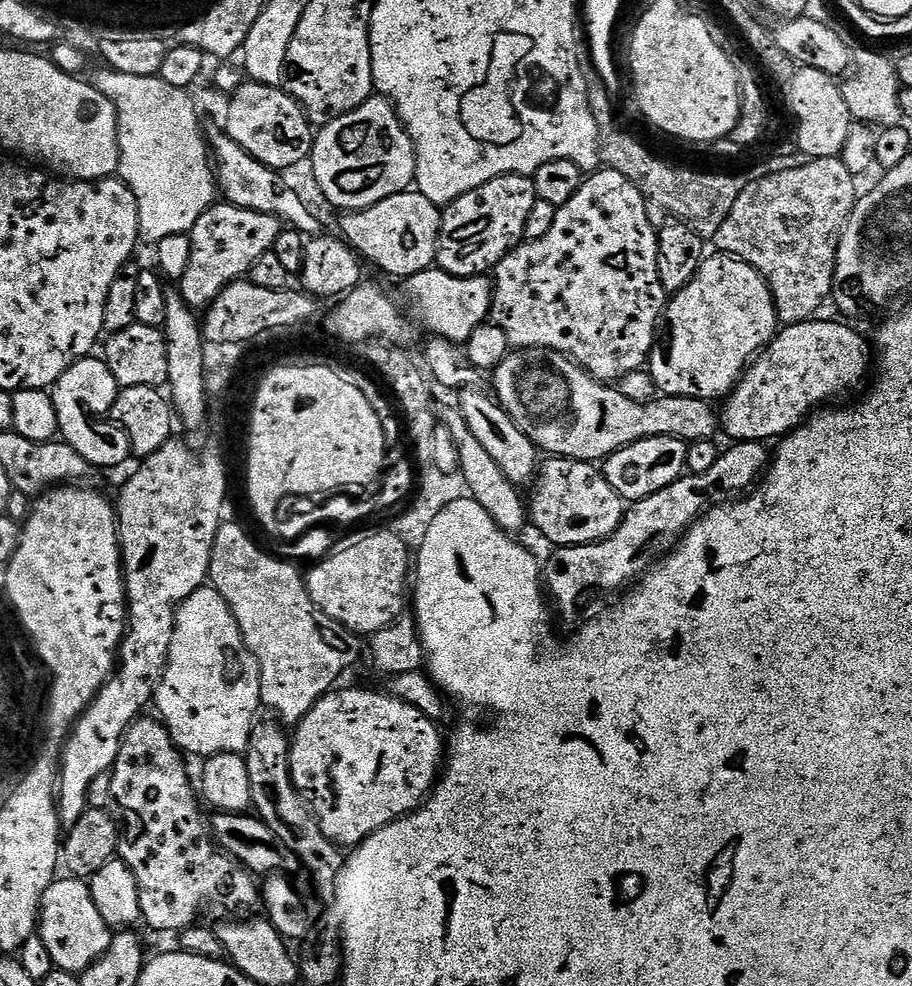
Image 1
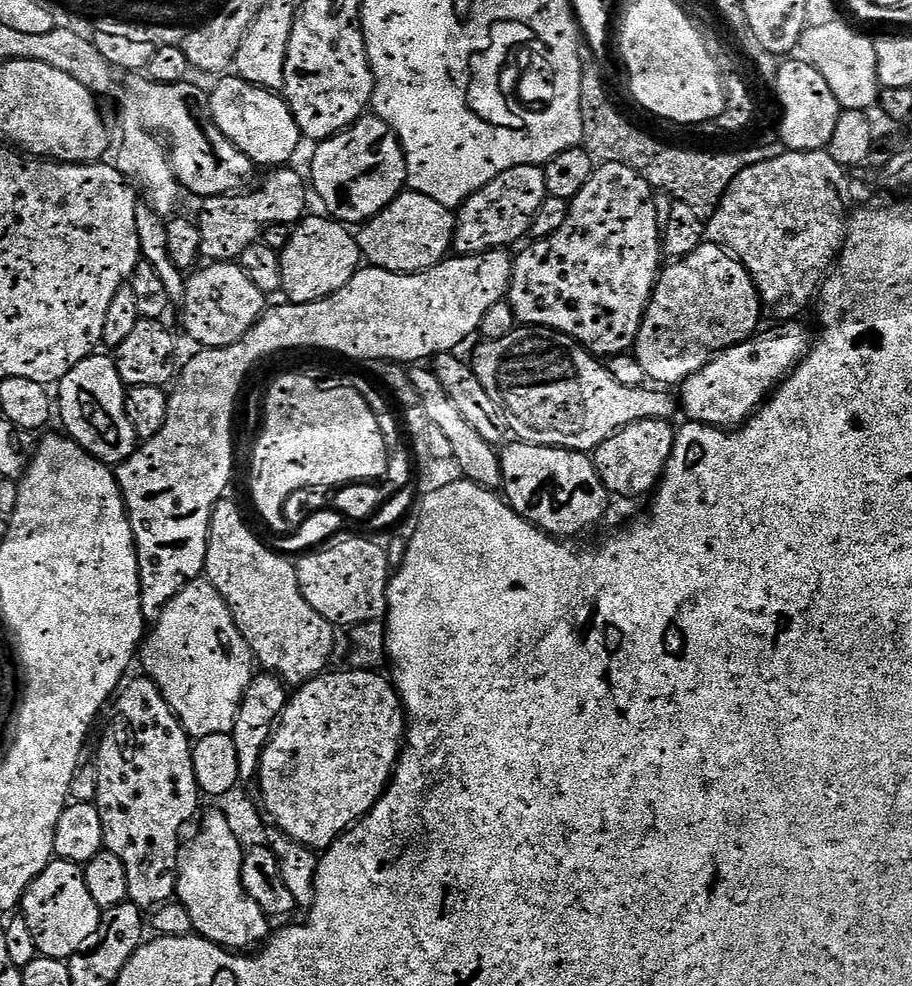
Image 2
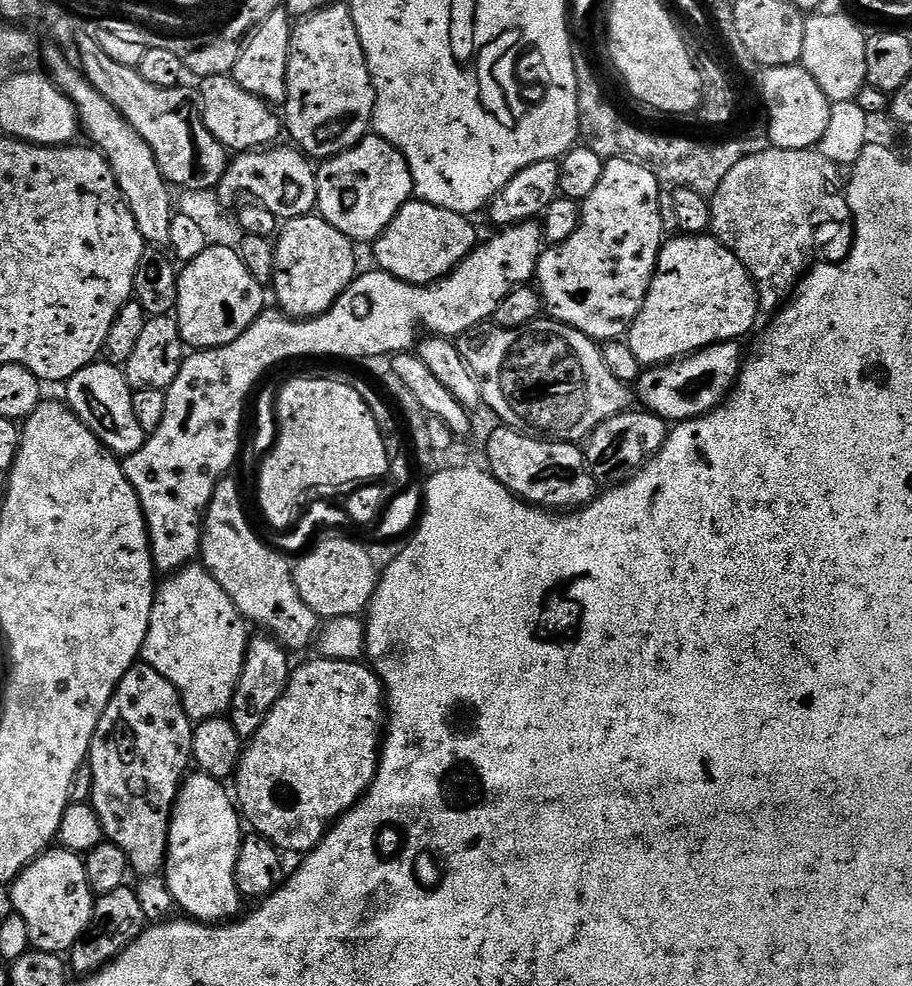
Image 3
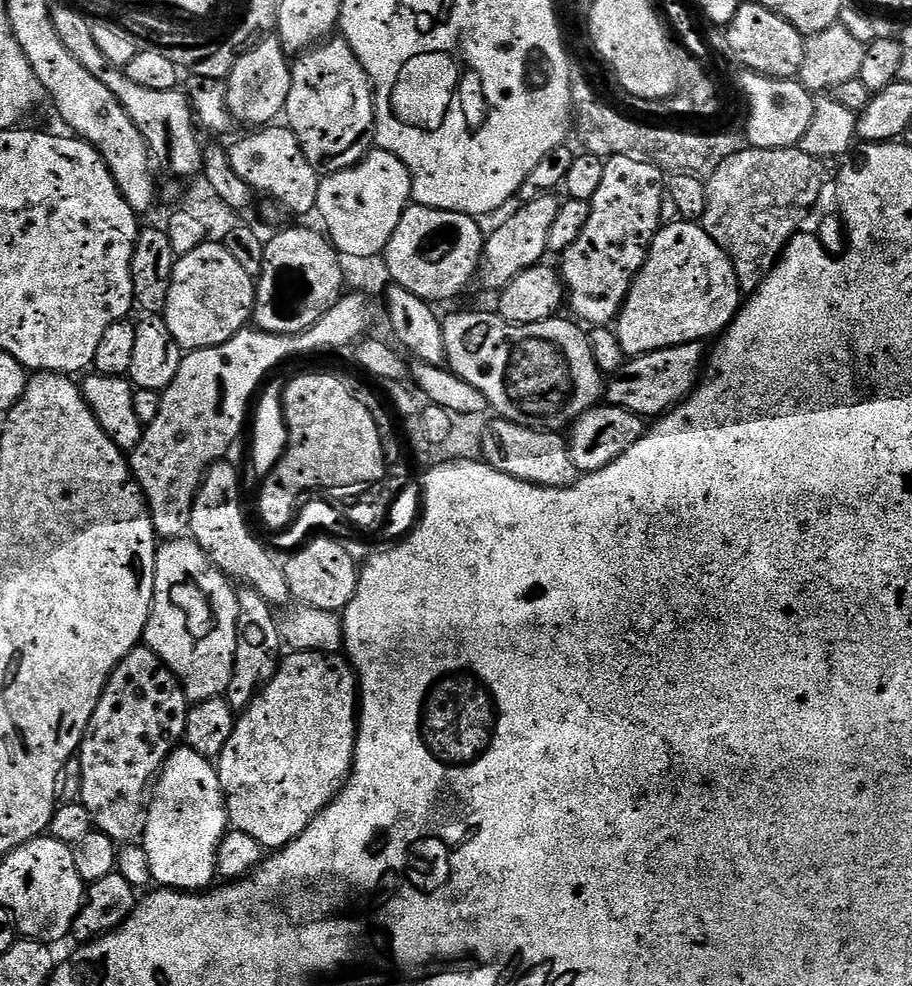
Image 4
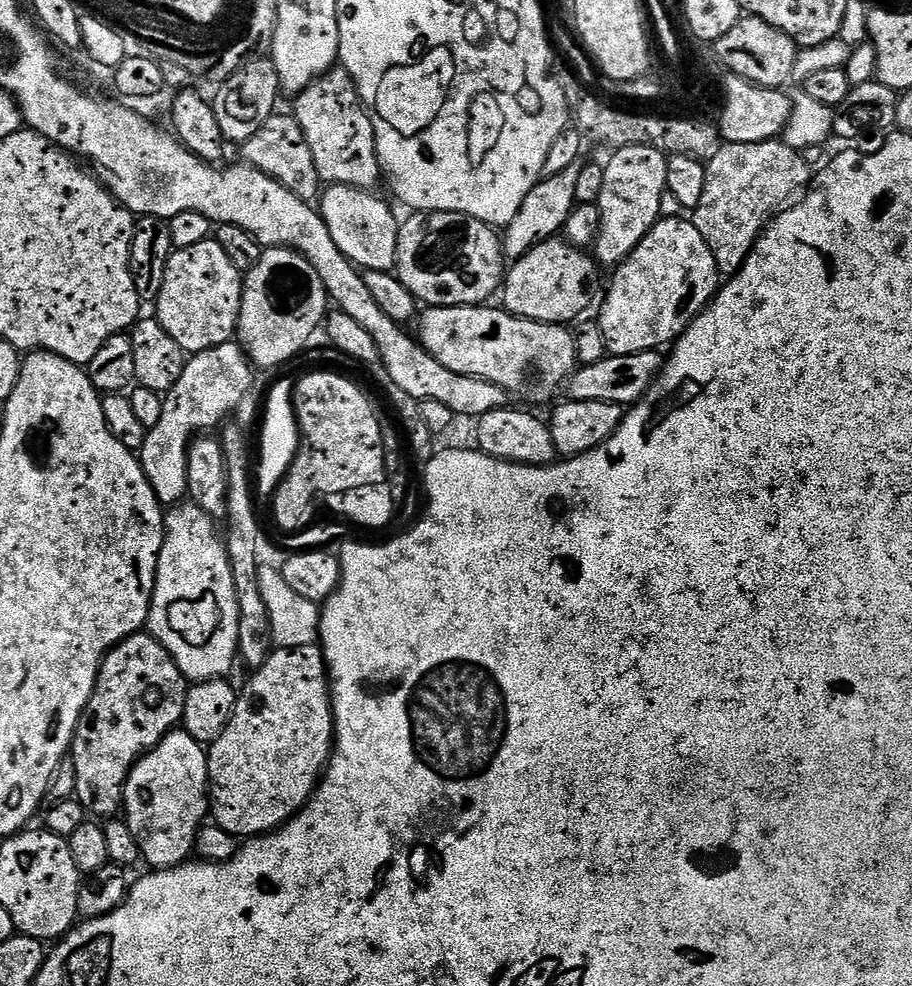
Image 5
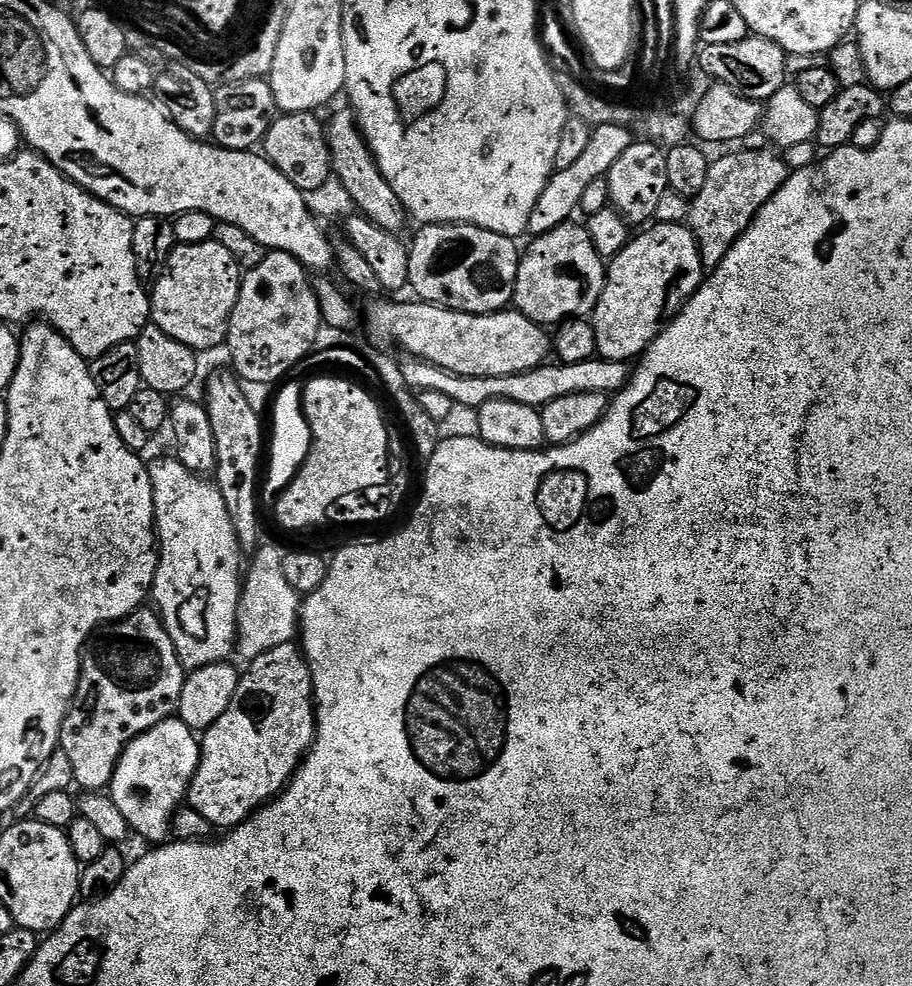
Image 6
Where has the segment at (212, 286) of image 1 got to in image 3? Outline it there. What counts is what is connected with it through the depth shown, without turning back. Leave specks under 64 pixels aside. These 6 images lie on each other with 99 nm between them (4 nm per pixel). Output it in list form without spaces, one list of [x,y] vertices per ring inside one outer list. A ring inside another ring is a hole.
[[[269,146],[251,152],[235,153],[227,161],[223,177],[223,187],[232,192],[245,192],[257,204],[274,214],[280,222],[293,220],[299,216],[310,216],[317,211],[316,174],[313,161],[299,148]]]

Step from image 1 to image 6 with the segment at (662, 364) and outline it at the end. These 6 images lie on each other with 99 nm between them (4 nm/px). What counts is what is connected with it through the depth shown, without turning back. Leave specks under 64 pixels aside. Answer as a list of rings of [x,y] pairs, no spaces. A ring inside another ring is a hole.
[[[656,222],[644,231],[648,230],[649,232],[642,233],[637,240],[636,237],[629,239],[628,245],[607,265],[604,292],[596,304],[594,313],[596,349],[603,359],[632,362],[643,357],[648,347],[660,335],[669,313],[679,312],[706,279],[706,265],[704,257],[700,254],[700,243],[696,241],[691,227],[683,223]]]

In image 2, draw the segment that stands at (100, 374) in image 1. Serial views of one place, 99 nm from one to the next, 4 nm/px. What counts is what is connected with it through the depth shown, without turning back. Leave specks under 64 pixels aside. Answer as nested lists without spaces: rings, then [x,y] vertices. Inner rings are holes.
[[[111,355],[88,356],[74,366],[60,380],[58,391],[58,420],[64,423],[63,431],[77,440],[91,456],[96,456],[109,466],[118,466],[136,453],[138,437],[126,414],[126,386],[116,369]]]

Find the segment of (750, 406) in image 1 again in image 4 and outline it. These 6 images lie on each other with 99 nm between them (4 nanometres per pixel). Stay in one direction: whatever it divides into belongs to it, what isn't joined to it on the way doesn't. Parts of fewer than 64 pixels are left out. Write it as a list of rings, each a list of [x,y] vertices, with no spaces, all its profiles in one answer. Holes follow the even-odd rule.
[[[700,342],[679,344],[631,357],[607,381],[607,403],[613,404],[616,408],[625,408],[636,416],[645,418],[659,418],[664,413],[672,411],[691,394],[701,379],[702,369],[706,364],[704,347],[705,345]]]

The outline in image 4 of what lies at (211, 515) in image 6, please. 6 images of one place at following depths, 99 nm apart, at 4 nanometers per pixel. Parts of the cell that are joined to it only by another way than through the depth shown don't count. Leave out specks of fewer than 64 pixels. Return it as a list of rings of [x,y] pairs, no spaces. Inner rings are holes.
[[[181,538],[161,543],[156,550],[156,577],[154,578],[154,602],[143,643],[177,678],[189,701],[214,700],[223,697],[230,686],[230,674],[234,674],[234,654],[238,638],[237,589],[227,576],[212,565],[210,558],[191,538]]]

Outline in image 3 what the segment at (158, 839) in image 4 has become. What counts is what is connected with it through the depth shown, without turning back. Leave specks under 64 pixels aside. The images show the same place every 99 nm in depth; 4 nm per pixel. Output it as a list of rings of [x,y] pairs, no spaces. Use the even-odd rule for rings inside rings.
[[[199,770],[193,771],[185,776],[183,784],[180,785],[180,793],[176,799],[176,804],[172,807],[172,821],[168,827],[168,856],[164,859],[163,878],[168,883],[168,889],[172,895],[172,903],[177,909],[180,908],[185,917],[191,918],[202,924],[211,924],[213,926],[221,922],[231,922],[241,915],[240,903],[242,897],[240,891],[236,888],[236,863],[238,862],[238,854],[242,843],[242,831],[240,832],[240,824],[242,828],[242,817],[238,811],[237,805],[234,803],[234,796],[231,791],[224,789],[225,785],[219,780],[215,780],[213,776],[208,776],[205,772]]]

